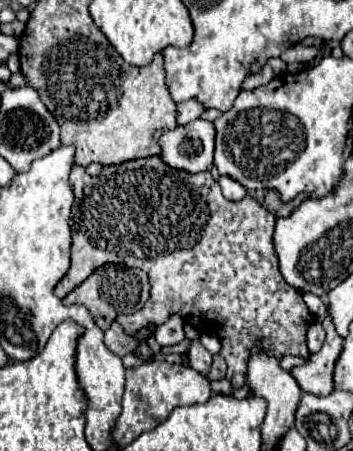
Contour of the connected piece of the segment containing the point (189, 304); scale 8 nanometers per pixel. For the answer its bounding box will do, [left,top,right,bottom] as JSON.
[54,156,314,388]

